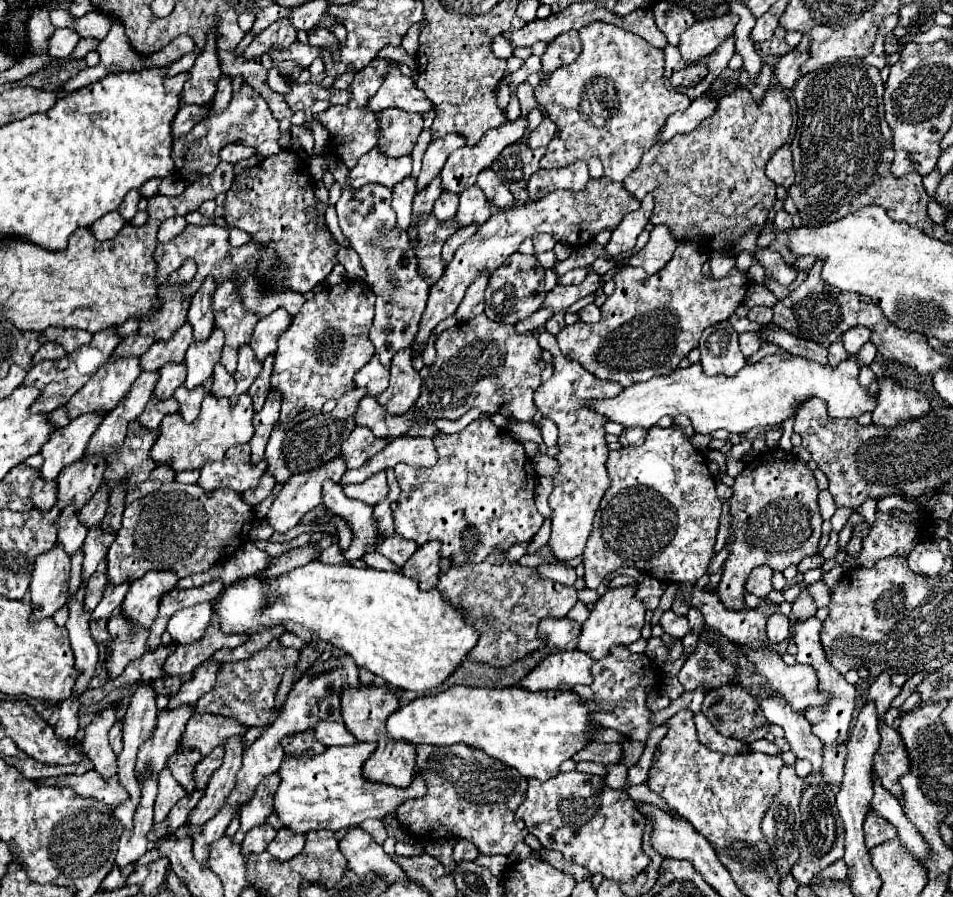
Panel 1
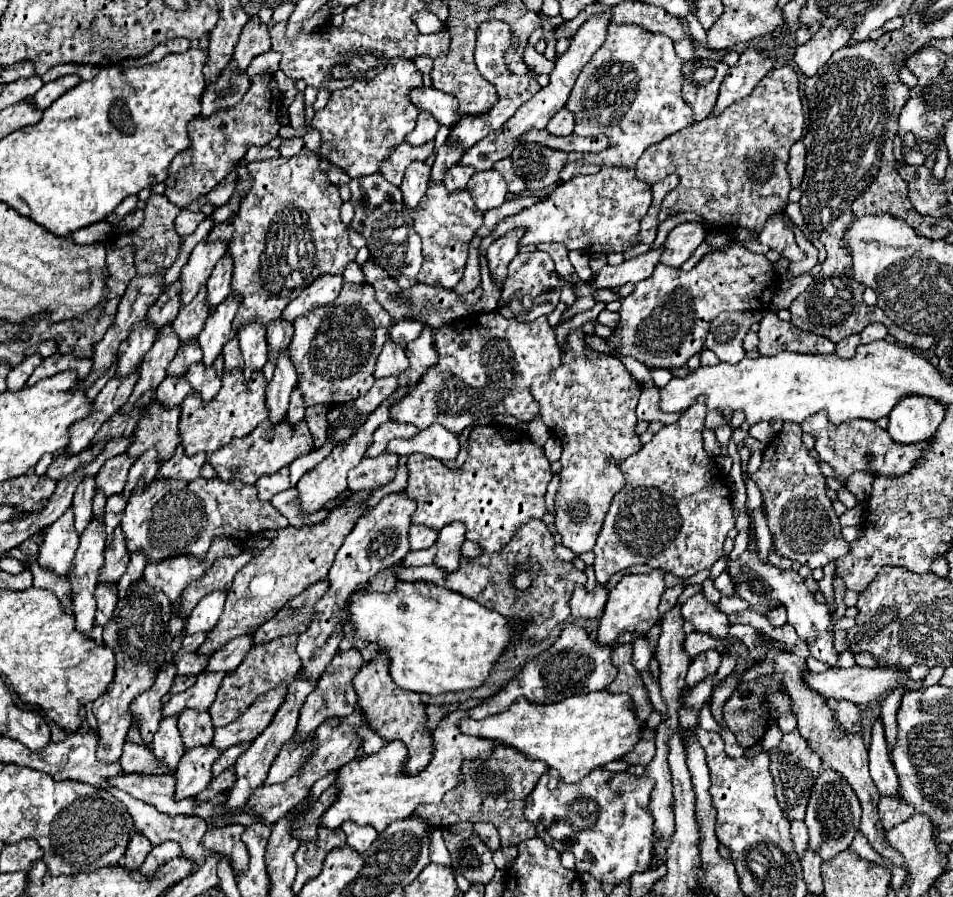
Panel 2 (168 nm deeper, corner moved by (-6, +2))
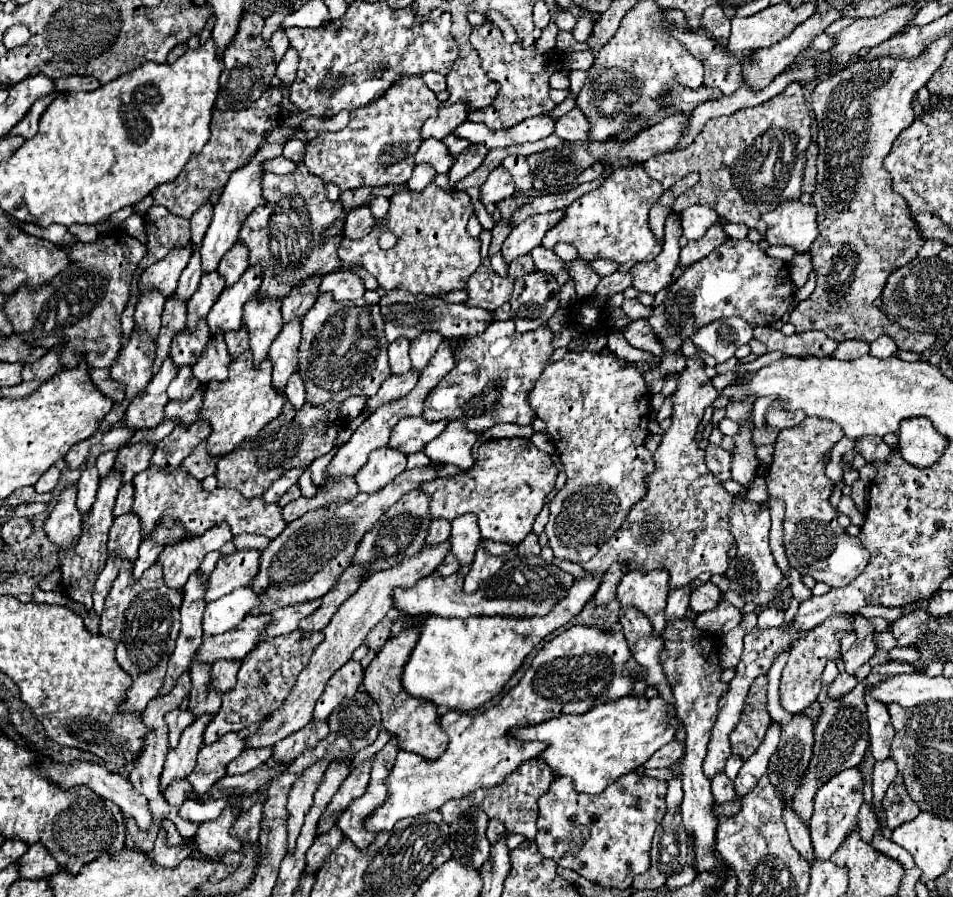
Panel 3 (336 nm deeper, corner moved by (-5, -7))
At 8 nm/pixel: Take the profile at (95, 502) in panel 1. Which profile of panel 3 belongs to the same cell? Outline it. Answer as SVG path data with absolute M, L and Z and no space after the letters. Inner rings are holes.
M149 442L123 446L115 460L115 466L119 466L119 470L123 472L123 482L131 482L135 474L149 468L149 460L153 452L155 452L155 444L149 444Z

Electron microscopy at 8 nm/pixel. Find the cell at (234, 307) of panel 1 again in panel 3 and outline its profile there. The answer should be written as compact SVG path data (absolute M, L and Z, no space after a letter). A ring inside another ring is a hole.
M299 164L295 172L285 176L265 172L263 200L265 202L247 216L239 232L239 240L243 240L249 248L249 264L253 266L253 262L261 262L261 294L283 300L287 290L295 286L295 280L307 278L307 274L315 274L315 270L321 274L339 270L339 256L335 254L339 238L319 246L319 234L323 234L323 226L327 226L327 222L335 222L343 210L339 210L339 202L331 202L327 198L325 182L321 178L311 176L305 164Z

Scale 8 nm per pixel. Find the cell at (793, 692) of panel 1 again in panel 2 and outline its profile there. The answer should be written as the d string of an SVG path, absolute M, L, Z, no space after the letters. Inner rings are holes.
M852 667L852 669L826 669L822 673L814 673L814 671L806 671L802 673L802 681L808 689L816 691L818 695L822 695L824 699L836 699L836 701L852 701L856 705L860 703L870 703L874 699L884 697L890 689L894 687L902 687L906 691L914 691L920 687L920 681L910 681L906 671L898 671L898 669L884 669L884 667L876 667L876 669L866 669L866 667Z

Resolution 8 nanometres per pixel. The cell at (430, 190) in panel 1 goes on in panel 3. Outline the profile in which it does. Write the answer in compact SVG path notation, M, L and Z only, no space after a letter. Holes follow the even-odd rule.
M449 134L447 138L443 138L443 142L445 142L445 146L451 150L451 154L457 158L467 146L469 146L469 142L467 140L463 140L463 138L459 138L459 136L455 136L455 134Z

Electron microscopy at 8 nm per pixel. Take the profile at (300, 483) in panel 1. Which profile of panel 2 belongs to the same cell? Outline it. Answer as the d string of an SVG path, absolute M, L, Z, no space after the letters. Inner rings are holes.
M398 389L396 393L392 393L392 397L386 399L374 413L370 413L368 421L366 421L348 441L344 441L344 443L340 443L338 447L334 447L332 453L330 453L322 463L318 463L312 471L308 471L308 473L302 475L302 479L300 479L298 485L296 485L298 495L300 495L300 515L302 515L302 517L304 517L306 513L316 513L316 511L322 509L330 499L334 499L334 497L338 497L340 493L346 491L346 475L348 475L348 471L354 469L354 467L362 461L364 451L366 451L366 447L370 445L370 441L372 441L372 433L374 433L382 423L386 423L386 421L390 419L390 417L388 417L388 405L392 405L392 401L396 401L396 397L402 397L404 393L406 393L406 389Z

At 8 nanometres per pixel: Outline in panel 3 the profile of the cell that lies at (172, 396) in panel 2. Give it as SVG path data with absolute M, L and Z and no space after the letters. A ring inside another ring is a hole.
M183 366L177 374L177 378L169 384L167 394L171 400L185 400L191 398L191 394L199 388L199 380L193 378L191 374L191 366Z

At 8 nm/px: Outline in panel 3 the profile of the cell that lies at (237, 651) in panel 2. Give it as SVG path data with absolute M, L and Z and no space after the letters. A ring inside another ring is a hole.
M321 598L319 600L311 600L311 602L303 602L303 604L293 604L293 606L285 606L285 608L279 608L271 614L273 622L271 626L267 626L267 630L263 632L263 640L271 638L271 636L279 636L279 634L287 634L287 632L293 632L299 628L299 622L307 616L311 616L317 608L321 606Z

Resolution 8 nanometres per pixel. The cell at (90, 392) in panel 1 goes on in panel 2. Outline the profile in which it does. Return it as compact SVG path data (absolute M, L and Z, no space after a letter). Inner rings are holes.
M146 319L140 325L136 325L136 329L132 329L128 339L120 345L116 377L124 379L136 373L144 361L144 355L152 349L154 339L156 339L156 331L152 325L148 325Z

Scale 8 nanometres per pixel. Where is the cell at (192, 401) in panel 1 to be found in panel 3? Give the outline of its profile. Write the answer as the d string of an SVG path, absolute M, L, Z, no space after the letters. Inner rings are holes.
M215 332L213 336L215 338L209 338L207 346L203 348L199 362L195 362L195 366L193 366L193 374L199 382L225 380L227 378L231 356L229 356L223 332Z

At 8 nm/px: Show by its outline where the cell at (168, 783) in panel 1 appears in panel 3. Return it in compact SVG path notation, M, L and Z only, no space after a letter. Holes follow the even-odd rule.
M259 722L253 724L247 730L241 732L231 732L225 734L223 738L219 738L219 742L211 744L211 746L203 746L199 750L199 758L197 758L197 766L195 770L189 774L189 782L193 786L193 790L203 796L219 778L225 776L227 764L237 758L247 746L247 736L255 734L259 730Z

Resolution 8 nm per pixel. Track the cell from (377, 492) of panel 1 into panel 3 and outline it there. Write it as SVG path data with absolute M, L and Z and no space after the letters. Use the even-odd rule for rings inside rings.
M381 446L369 454L367 464L355 476L361 492L375 492L399 476L407 466L407 456L391 446Z

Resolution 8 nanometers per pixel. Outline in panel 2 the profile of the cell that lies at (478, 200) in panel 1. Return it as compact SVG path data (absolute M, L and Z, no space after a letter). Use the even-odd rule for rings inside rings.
M494 169L476 171L472 175L472 179L468 181L468 191L470 191L474 205L480 213L502 205L508 195L504 179Z

